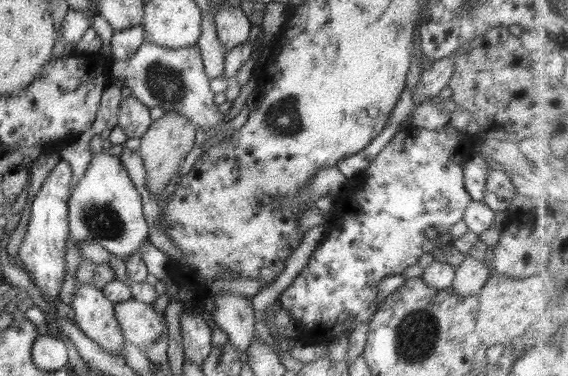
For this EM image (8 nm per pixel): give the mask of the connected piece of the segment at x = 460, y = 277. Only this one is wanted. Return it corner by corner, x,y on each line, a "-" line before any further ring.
467,253
464,261
455,267
455,278
451,289
458,295
477,295
491,276
482,260
476,260

